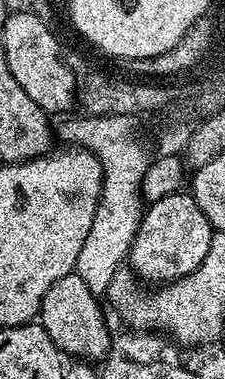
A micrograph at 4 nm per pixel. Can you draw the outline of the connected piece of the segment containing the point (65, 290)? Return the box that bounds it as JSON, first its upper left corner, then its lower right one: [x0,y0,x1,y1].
[38,274,113,360]

